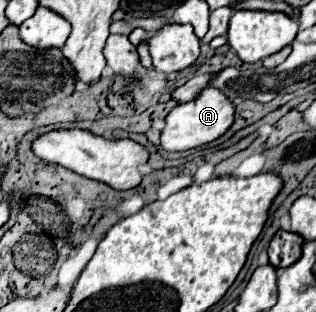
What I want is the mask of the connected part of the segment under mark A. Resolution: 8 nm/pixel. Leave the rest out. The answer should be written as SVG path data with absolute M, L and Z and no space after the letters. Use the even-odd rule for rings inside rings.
M206 87L200 95L188 103L176 105L164 119L164 129L160 133L160 145L166 151L186 151L204 143L218 139L234 121L234 105L218 89Z

